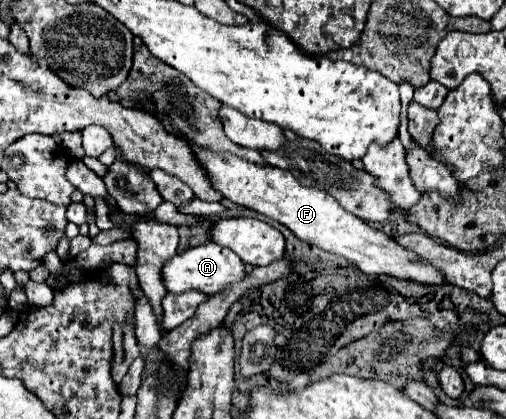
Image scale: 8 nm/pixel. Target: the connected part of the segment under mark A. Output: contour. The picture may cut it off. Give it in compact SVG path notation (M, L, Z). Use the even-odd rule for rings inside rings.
M213 242L197 246L197 248L189 248L187 252L173 256L163 266L165 288L167 288L167 292L173 292L173 294L181 294L191 288L201 290L205 294L217 294L217 292L223 292L225 288L229 288L229 284L235 284L237 280L241 280L245 276L247 276L247 270L245 270L243 260L237 258L233 254L233 250L221 248L219 244L213 244Z

